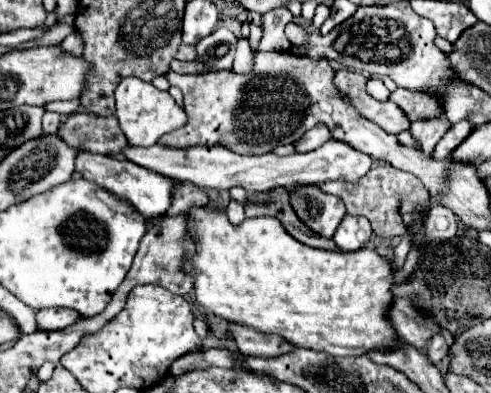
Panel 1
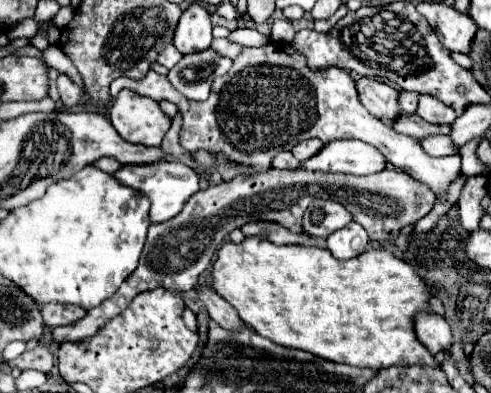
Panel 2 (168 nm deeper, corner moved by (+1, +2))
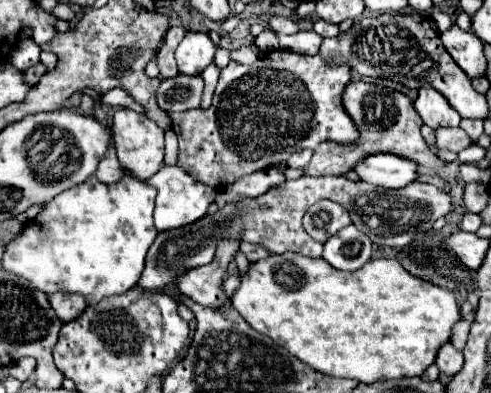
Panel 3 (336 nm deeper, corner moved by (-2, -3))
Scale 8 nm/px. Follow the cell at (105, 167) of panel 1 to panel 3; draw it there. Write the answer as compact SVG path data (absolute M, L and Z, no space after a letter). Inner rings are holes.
M164 165L154 177L146 179L146 185L158 189L158 197L156 197L156 211L154 211L154 225L158 231L168 231L168 229L176 229L176 227L184 227L200 217L206 215L208 205L214 201L216 197L216 189L196 181L190 173L186 173L184 169L180 169L178 165Z

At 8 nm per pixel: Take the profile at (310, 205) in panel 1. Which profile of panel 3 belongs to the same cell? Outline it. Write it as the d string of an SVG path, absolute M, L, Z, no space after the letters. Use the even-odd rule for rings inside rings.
M320 201L312 205L304 215L306 233L320 243L326 243L334 233L338 233L350 223L352 221L348 211L334 201Z

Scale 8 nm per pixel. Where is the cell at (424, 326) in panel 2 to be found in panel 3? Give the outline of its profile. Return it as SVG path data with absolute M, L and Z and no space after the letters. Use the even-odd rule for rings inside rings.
M448 341L444 343L440 349L438 349L438 355L436 355L436 365L440 367L440 371L448 373L448 375L456 375L462 365L464 365L464 357L460 351L454 349L454 345Z

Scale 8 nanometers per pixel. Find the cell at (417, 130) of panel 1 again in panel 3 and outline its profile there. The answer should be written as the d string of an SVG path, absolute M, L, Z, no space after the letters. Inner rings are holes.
M420 89L418 99L414 101L414 109L422 117L422 121L432 129L456 127L462 121L462 117L434 89Z

